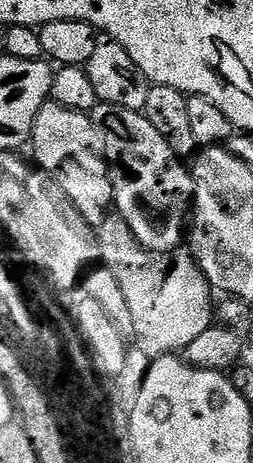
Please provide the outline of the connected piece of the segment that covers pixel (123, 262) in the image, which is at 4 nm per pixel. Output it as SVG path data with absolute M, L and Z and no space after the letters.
M110 214L108 217L104 218L100 225L96 229L97 236L97 247L99 248L100 256L99 260L102 267L113 275L115 281L119 284L119 289L122 290L124 298L127 300L127 309L131 312L131 324L133 325L133 333L131 335L132 341L137 341L135 344L136 349L142 352L146 359L152 360L155 358L160 358L162 354L177 354L178 352L184 352L187 347L191 344L191 340L196 340L200 334L207 332L207 328L214 325L215 322L215 291L212 286L209 285L207 276L203 276L203 272L197 266L196 260L193 258L192 254L188 252L174 252L171 254L156 254L151 252L147 248L143 248L135 236L131 236L131 228L127 228L127 224L120 218L120 215Z

